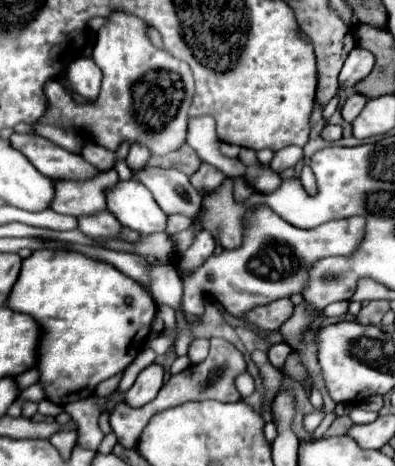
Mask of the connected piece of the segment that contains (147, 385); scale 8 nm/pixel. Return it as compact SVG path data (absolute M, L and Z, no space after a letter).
M150 364L138 374L134 386L126 392L124 400L126 400L126 404L130 404L134 408L144 406L156 398L162 384L164 384L164 366Z

